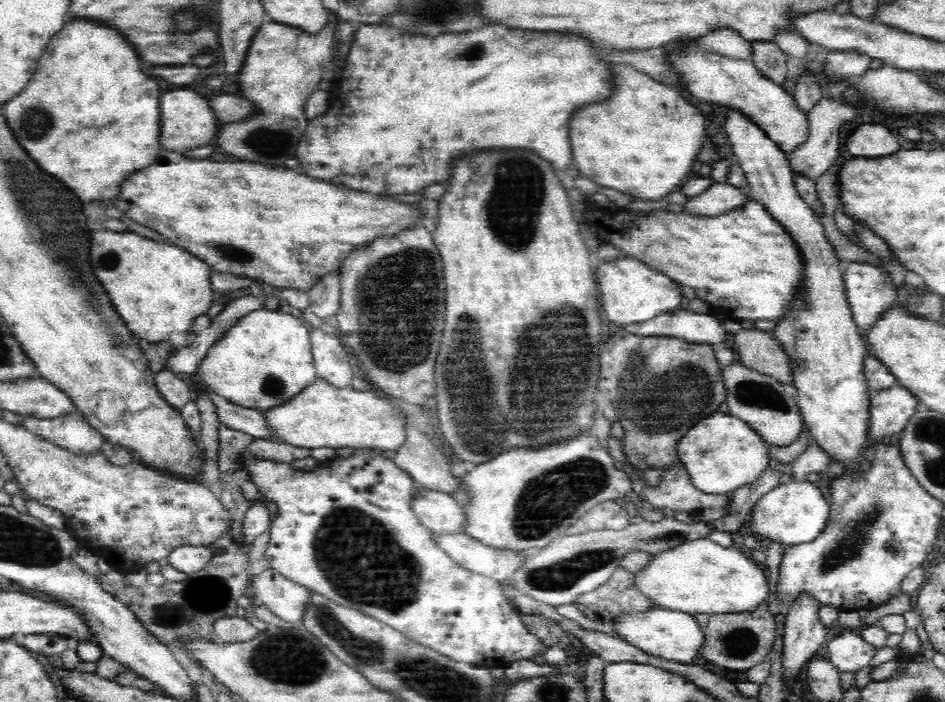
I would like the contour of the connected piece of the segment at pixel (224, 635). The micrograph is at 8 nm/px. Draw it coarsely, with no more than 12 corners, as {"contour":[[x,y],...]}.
{"contour":[[240,613],[216,619],[220,643],[250,640],[259,630]]}

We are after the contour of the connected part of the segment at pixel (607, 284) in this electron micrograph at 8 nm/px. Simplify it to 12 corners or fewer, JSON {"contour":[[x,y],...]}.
{"contour":[[622,257],[595,270],[616,324],[683,307],[682,287]]}

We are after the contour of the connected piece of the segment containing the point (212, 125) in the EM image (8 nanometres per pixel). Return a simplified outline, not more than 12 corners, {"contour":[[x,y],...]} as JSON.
{"contour":[[192,90],[160,96],[162,150],[211,144],[218,128]]}

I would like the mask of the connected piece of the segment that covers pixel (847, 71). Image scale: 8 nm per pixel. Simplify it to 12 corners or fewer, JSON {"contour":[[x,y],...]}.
{"contour":[[858,49],[832,51],[826,67],[839,78],[859,78],[874,57]]}

